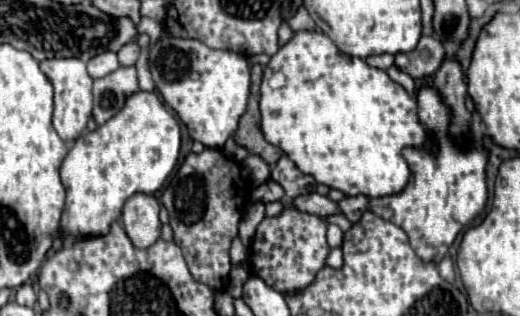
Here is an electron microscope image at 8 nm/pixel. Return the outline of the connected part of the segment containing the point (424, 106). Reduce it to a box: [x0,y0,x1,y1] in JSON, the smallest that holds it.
[370,87,488,263]

